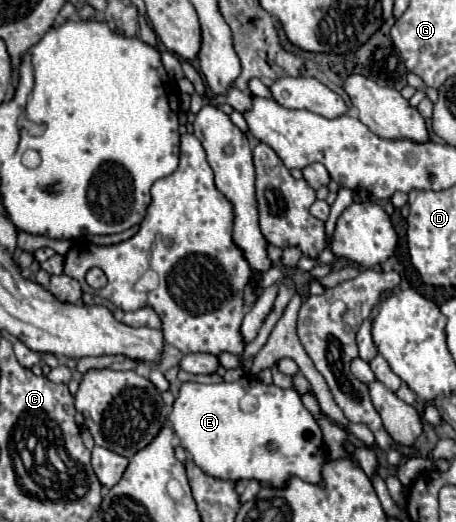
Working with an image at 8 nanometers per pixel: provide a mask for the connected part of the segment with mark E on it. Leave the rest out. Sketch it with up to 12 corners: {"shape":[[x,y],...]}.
{"shape":[[183,382],[169,422],[209,476],[321,484],[293,388]]}

